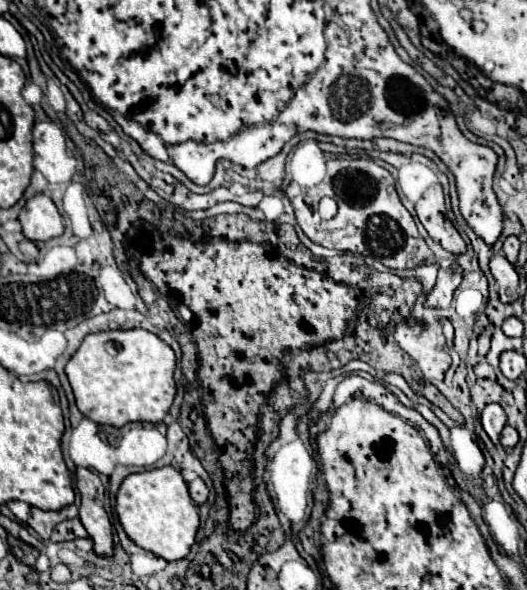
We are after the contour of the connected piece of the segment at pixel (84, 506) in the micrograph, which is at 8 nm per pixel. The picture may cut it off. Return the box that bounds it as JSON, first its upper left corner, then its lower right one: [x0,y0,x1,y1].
[77,468,113,558]

